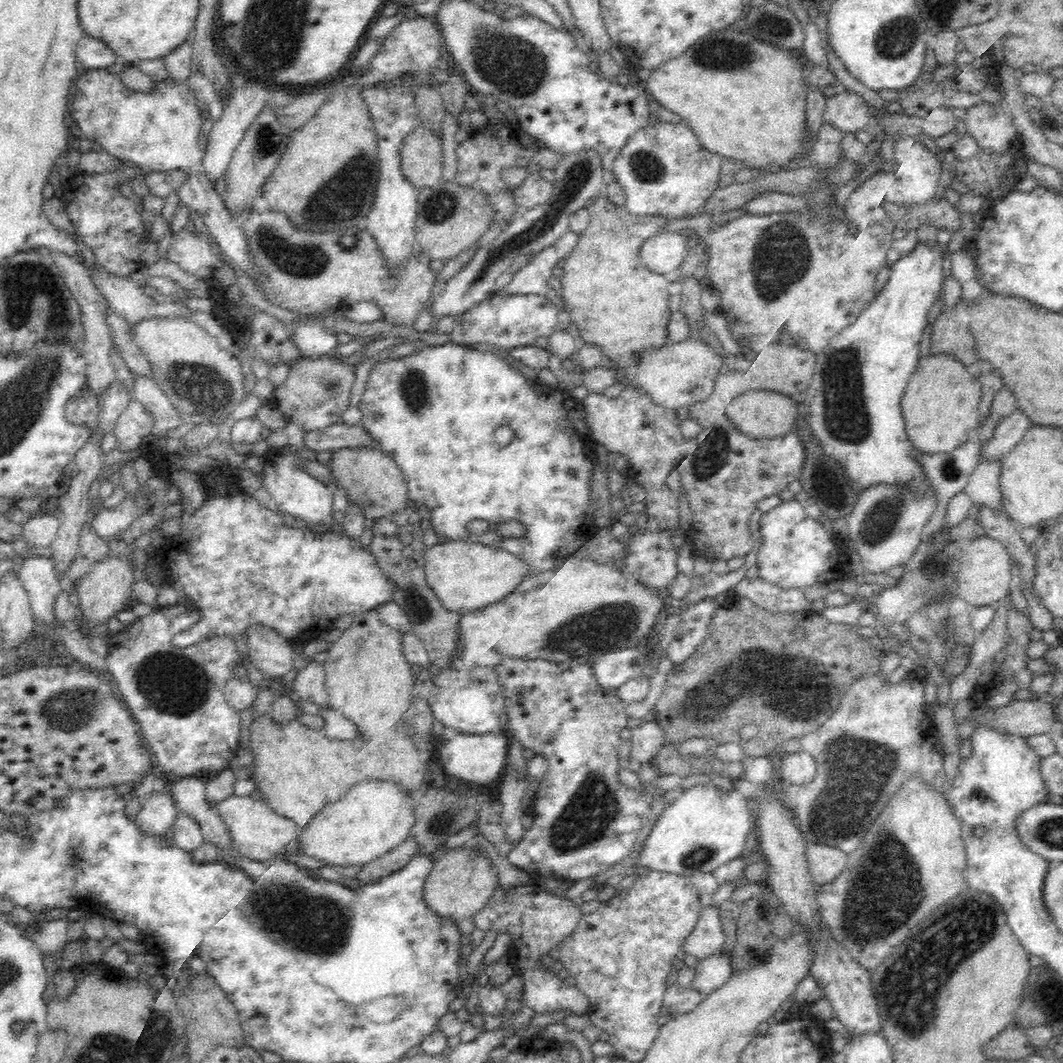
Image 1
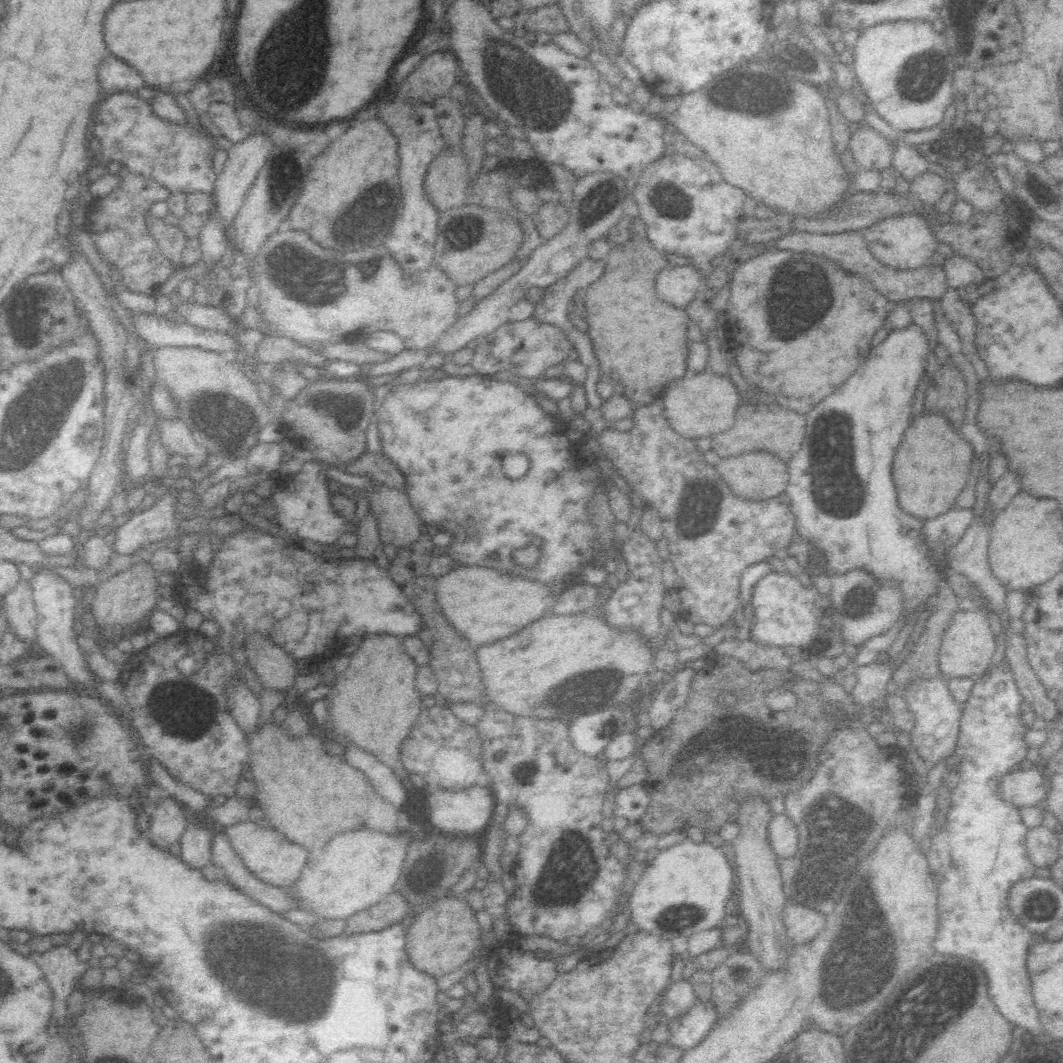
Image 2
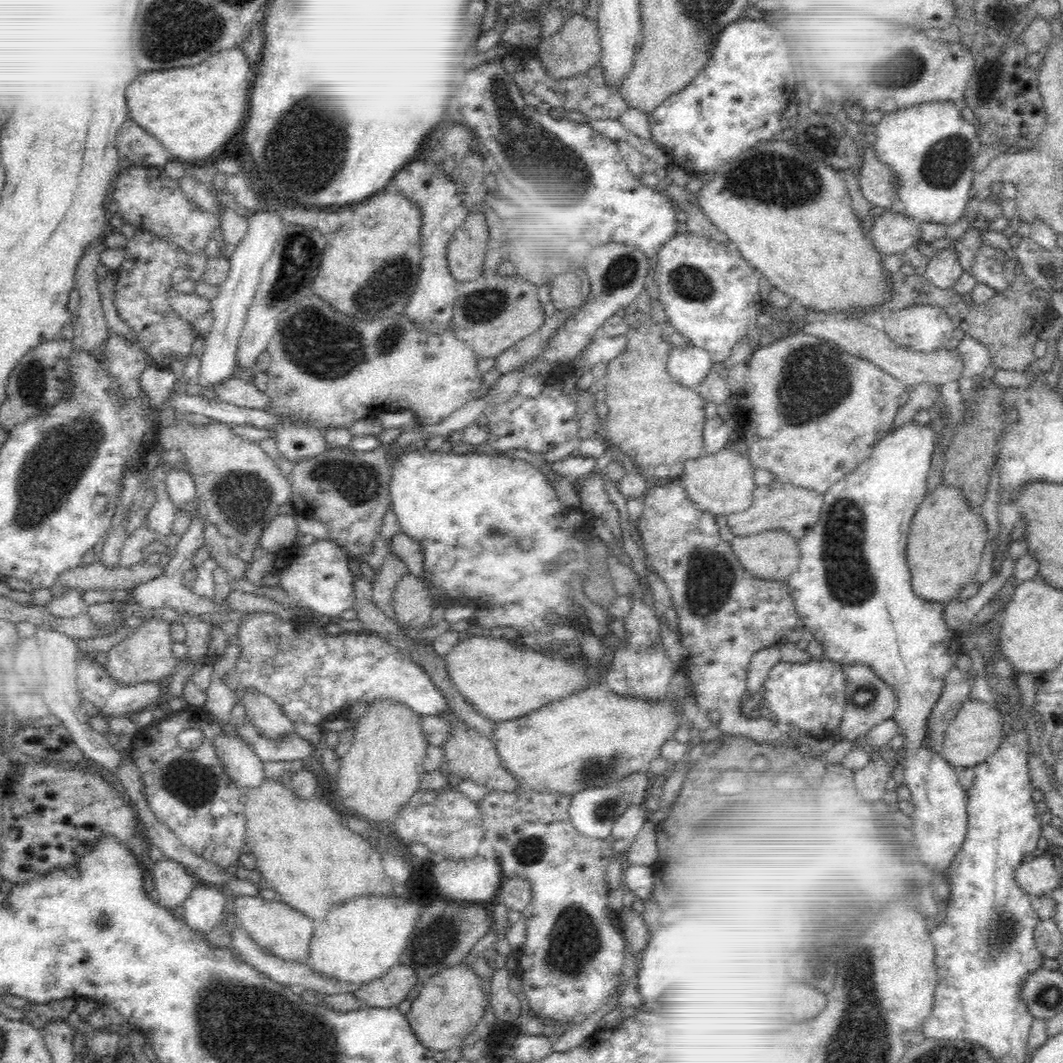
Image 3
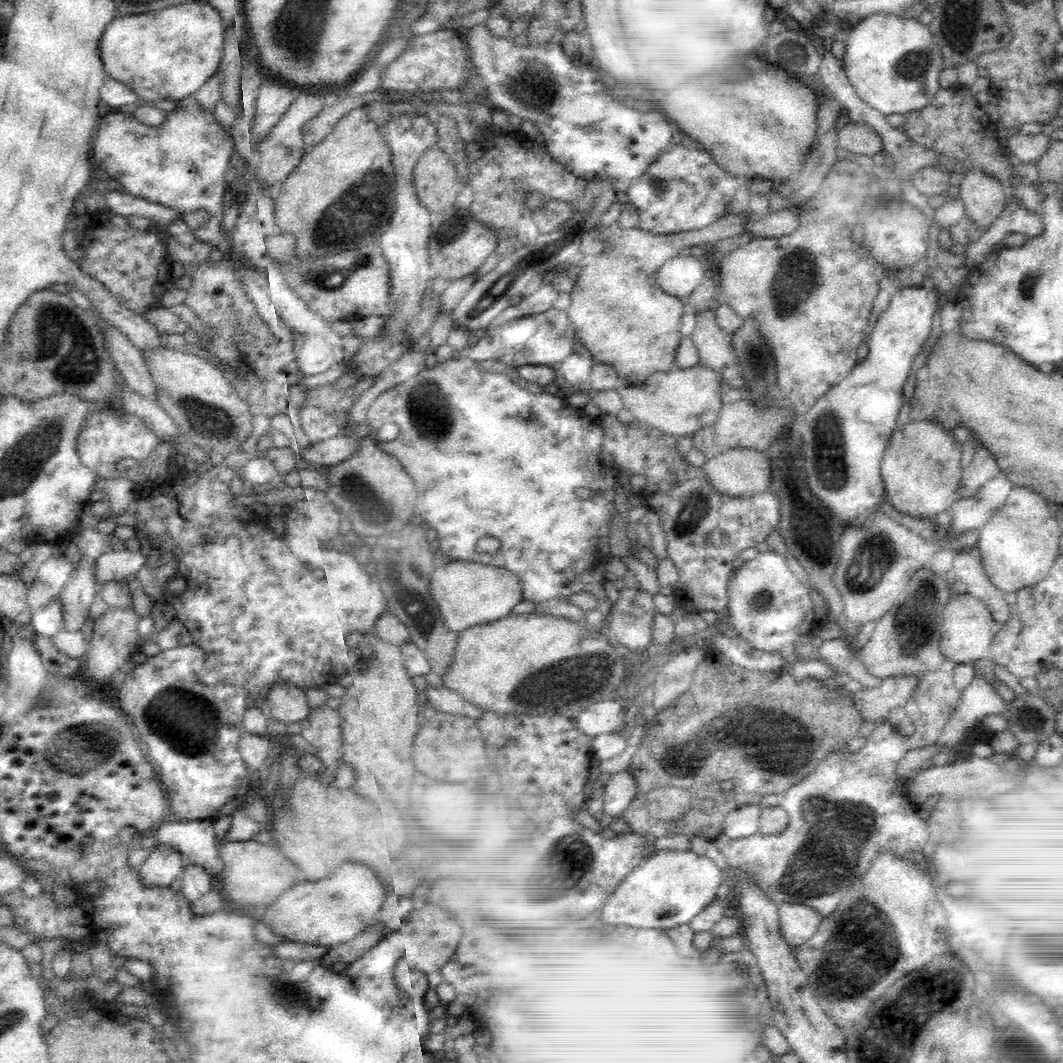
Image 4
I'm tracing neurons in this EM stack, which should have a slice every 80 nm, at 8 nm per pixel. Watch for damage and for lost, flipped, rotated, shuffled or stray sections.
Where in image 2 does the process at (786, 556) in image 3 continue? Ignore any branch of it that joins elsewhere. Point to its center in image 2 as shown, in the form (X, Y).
(754, 476)

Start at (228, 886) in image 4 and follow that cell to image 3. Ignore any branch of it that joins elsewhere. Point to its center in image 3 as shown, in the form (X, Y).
(281, 931)

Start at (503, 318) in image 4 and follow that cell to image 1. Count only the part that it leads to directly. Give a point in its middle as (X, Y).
(532, 280)

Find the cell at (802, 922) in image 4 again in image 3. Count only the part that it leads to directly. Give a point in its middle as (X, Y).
(799, 1003)

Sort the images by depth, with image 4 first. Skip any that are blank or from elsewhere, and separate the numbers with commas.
4, 1, 2, 3

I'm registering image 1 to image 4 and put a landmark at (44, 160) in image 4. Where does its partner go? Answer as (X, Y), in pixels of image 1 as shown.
(20, 123)

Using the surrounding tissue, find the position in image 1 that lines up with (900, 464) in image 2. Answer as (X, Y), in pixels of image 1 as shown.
(913, 394)

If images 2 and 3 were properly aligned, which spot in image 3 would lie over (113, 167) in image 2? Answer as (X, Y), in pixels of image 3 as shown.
(131, 237)

